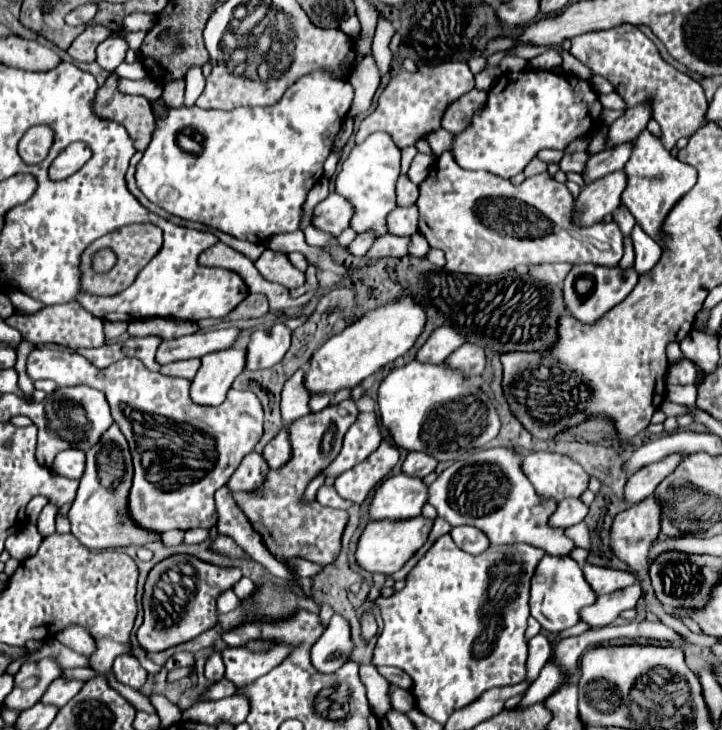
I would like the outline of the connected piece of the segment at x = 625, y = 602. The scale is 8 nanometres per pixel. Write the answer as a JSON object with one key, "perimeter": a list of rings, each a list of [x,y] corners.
{"perimeter":[[[630,588],[618,590],[618,594],[608,594],[596,598],[594,604],[580,610],[580,620],[586,622],[590,628],[602,628],[612,624],[620,612],[634,608],[640,594],[630,594]]]}

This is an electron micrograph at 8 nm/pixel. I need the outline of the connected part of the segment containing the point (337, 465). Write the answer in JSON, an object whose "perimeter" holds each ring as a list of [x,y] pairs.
{"perimeter":[[[360,412],[356,422],[346,432],[342,452],[324,470],[324,474],[326,476],[342,474],[344,470],[348,470],[354,464],[368,458],[368,454],[372,454],[372,450],[376,450],[376,446],[380,446],[380,442],[382,442],[382,434],[380,434],[380,428],[378,428],[376,414],[374,412]]]}

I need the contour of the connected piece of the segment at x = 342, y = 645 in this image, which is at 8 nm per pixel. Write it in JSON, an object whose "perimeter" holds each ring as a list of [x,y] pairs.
{"perimeter":[[[334,614],[322,638],[312,646],[312,664],[318,672],[336,672],[348,662],[352,648],[350,624],[342,614]]]}

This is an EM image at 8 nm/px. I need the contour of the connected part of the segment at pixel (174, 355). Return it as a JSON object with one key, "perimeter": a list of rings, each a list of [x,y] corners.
{"perimeter":[[[224,328],[214,332],[196,332],[172,340],[162,340],[156,352],[158,364],[170,364],[176,360],[190,360],[190,358],[202,358],[206,354],[226,350],[234,344],[240,330],[236,328]]]}

